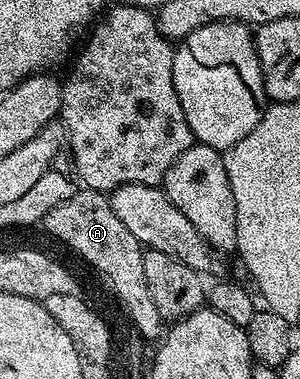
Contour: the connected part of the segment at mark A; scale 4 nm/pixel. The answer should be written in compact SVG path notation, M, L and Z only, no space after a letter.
M85 187L79 188L77 193L64 199L64 203L60 203L46 212L45 225L47 231L56 240L63 241L72 252L79 253L96 272L103 273L114 284L119 299L126 301L126 313L130 316L129 324L133 328L139 329L143 338L155 337L158 339L163 336L164 322L160 311L156 311L156 303L152 303L152 295L148 291L148 279L144 279L144 259L142 258L144 246L136 239L136 235L132 235L132 231L128 231L128 227L124 227L120 215L116 215L116 211L112 211L112 203L105 192Z

